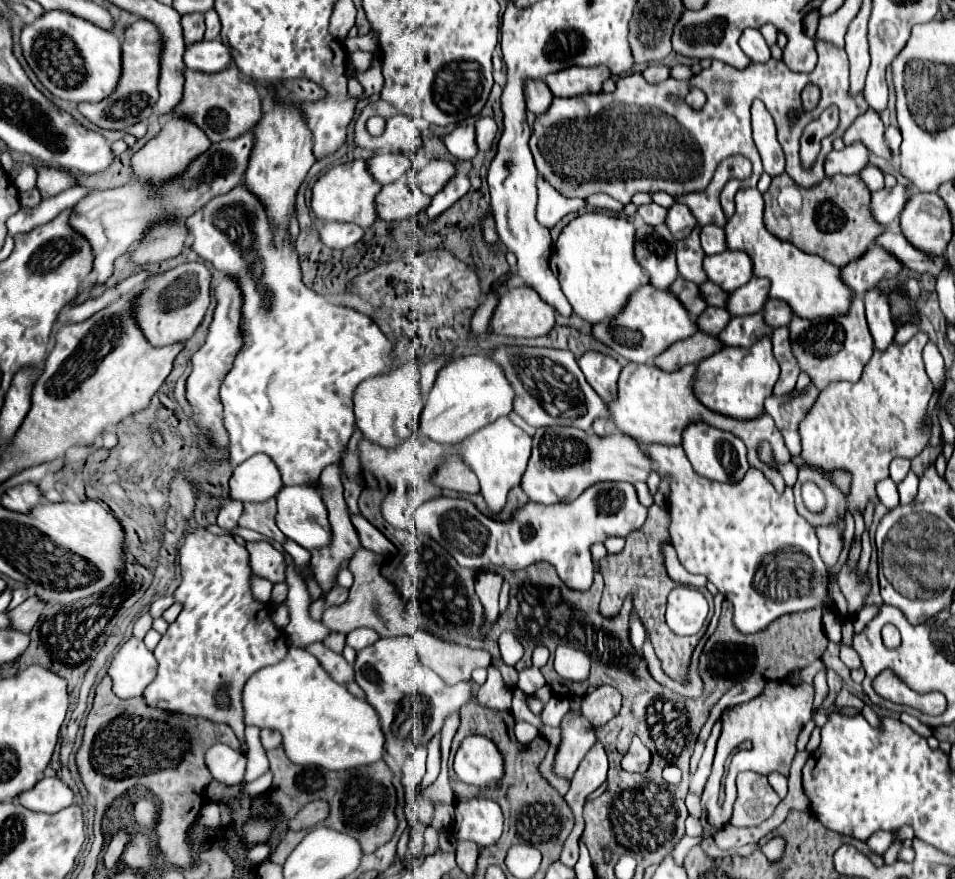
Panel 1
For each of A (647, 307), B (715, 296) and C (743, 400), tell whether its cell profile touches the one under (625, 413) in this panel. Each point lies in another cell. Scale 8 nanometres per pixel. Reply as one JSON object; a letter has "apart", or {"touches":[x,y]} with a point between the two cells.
{"A":{"touches":[640,363]},"B":"apart","C":{"touches":[713,409]}}

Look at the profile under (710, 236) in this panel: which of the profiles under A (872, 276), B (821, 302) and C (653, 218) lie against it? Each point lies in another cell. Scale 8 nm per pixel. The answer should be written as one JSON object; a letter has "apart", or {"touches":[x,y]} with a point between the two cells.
{"A":"apart","B":{"touches":[724,238]},"C":"apart"}

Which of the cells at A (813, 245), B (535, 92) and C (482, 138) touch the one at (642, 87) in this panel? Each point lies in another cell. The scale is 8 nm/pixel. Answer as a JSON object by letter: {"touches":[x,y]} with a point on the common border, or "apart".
{"A":{"touches":[812,185]},"B":{"touches":[548,108]},"C":"apart"}

